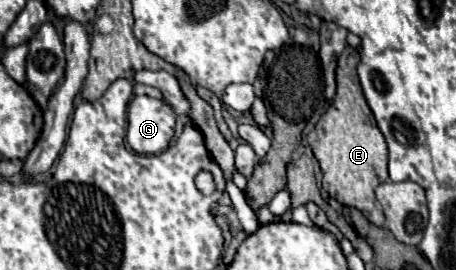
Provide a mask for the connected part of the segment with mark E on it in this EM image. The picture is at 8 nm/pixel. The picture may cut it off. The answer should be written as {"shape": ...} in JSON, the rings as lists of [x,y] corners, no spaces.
{"shape":[[[346,47],[340,55],[336,69],[336,97],[328,111],[318,119],[314,131],[308,135],[308,145],[312,147],[312,153],[322,167],[322,187],[328,191],[328,195],[342,205],[356,207],[370,223],[384,227],[384,213],[376,205],[374,189],[388,179],[388,149],[384,135],[378,129],[376,119],[366,103],[366,97],[360,93],[362,87],[356,75],[358,61],[360,55],[354,47]]]}

